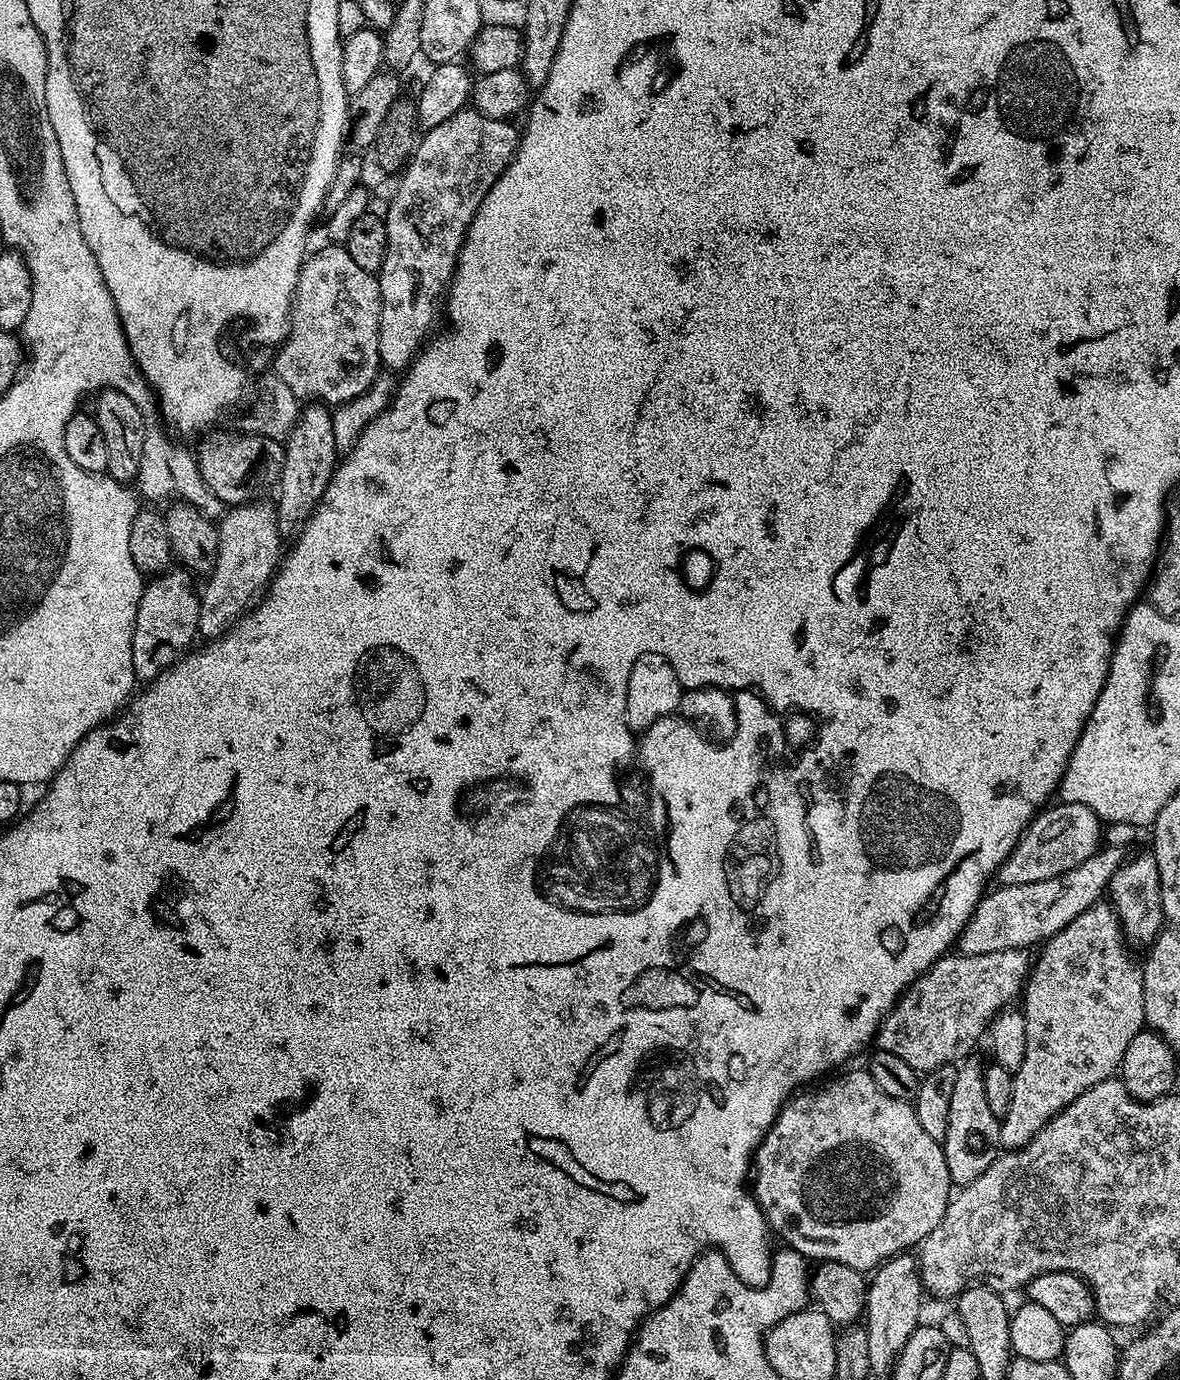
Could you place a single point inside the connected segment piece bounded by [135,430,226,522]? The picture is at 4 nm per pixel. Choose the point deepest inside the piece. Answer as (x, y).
(168, 472)

